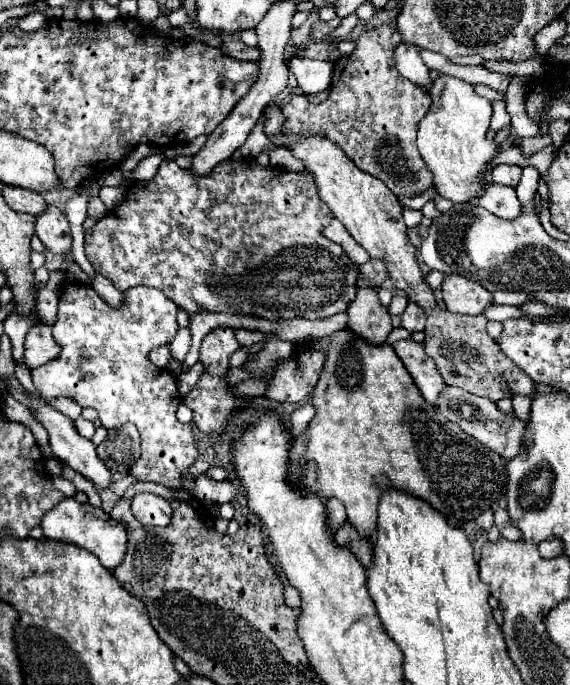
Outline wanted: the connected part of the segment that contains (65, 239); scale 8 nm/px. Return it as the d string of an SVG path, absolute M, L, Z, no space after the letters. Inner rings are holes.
M48 206L48 210L42 216L38 216L36 234L42 240L42 244L54 254L68 254L72 248L68 220L56 206Z

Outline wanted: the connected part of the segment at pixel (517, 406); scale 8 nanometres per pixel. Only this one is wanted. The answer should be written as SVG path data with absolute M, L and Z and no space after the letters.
M514 396L512 398L512 404L514 404L514 412L516 416L520 416L520 420L526 420L528 422L528 416L530 416L530 398L528 396Z

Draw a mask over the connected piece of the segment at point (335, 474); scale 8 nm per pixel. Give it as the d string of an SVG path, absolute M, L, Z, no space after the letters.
M340 330L326 338L308 338L302 342L310 344L312 348L326 350L328 360L312 392L312 402L318 408L316 418L310 420L302 436L292 440L288 464L290 484L296 484L304 492L308 490L310 494L318 494L322 500L338 498L346 508L348 520L352 520L360 536L368 536L368 540L376 534L376 510L382 490L404 490L426 500L454 528L462 528L464 522L480 516L480 512L488 510L492 502L500 500L506 484L502 458L484 448L484 444L478 440L472 440L472 436L464 434L458 424L446 422L446 418L420 396L420 390L392 346L372 346L350 330Z

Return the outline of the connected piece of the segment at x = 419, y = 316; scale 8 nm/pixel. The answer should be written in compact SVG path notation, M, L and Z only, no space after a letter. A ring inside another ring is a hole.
M408 302L406 310L402 314L402 328L410 330L410 332L422 332L424 330L424 324L426 324L424 310L420 310L418 304Z

